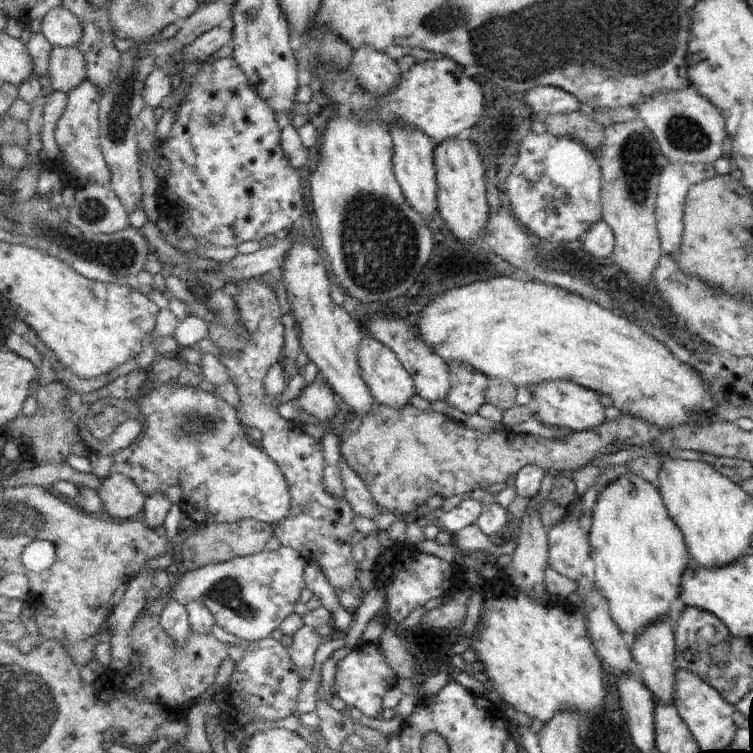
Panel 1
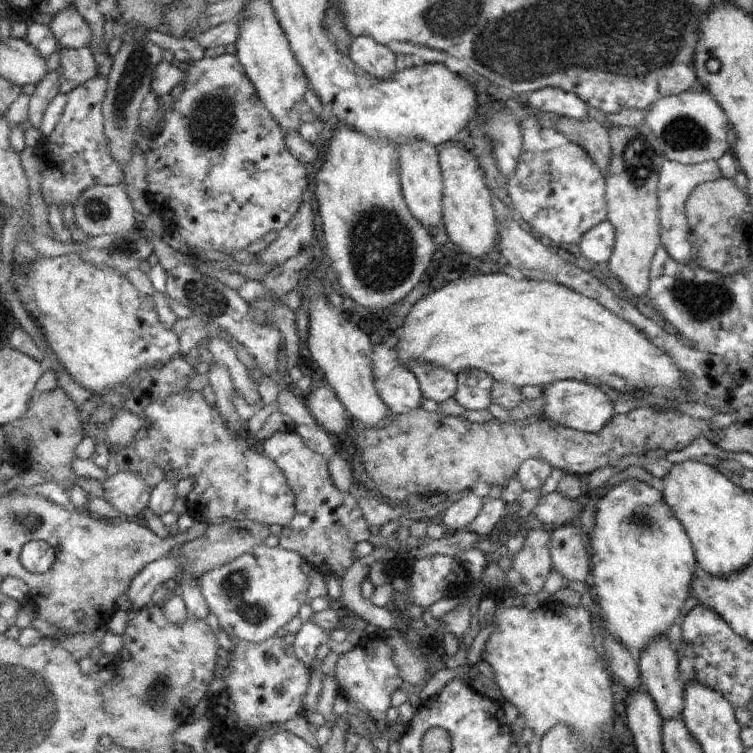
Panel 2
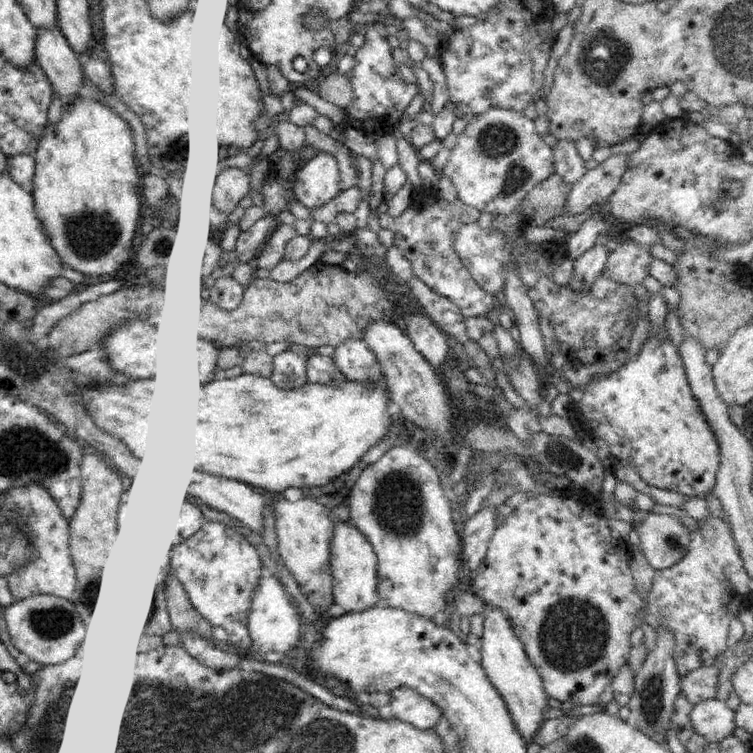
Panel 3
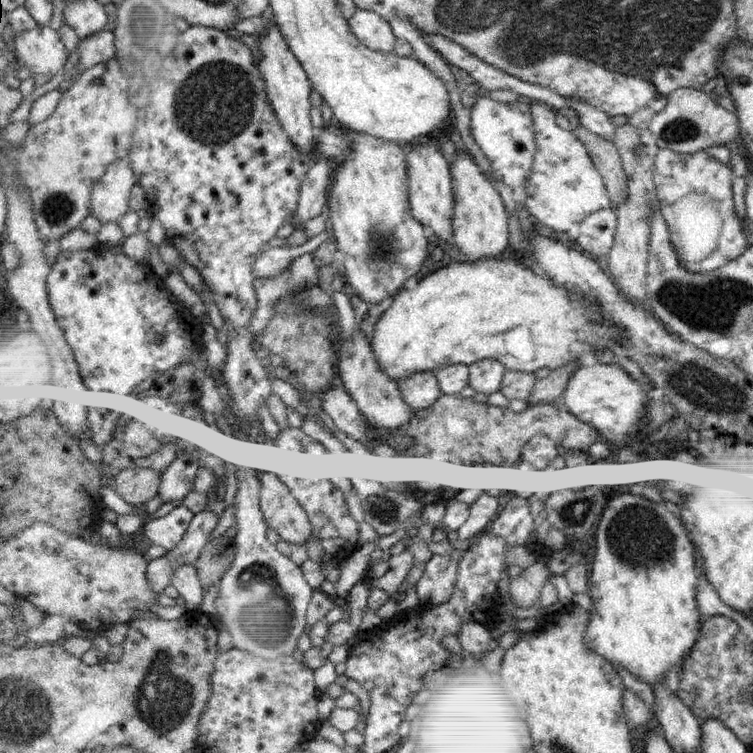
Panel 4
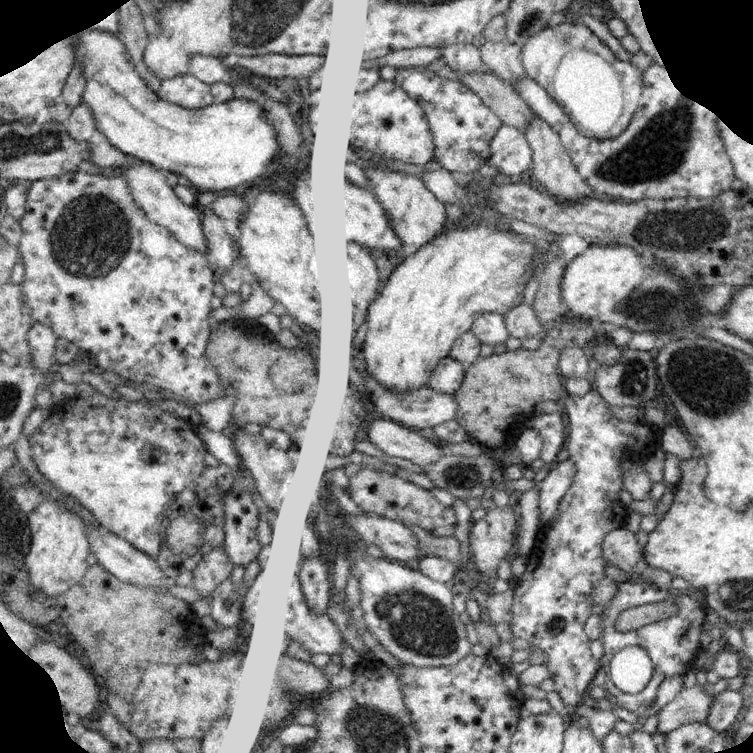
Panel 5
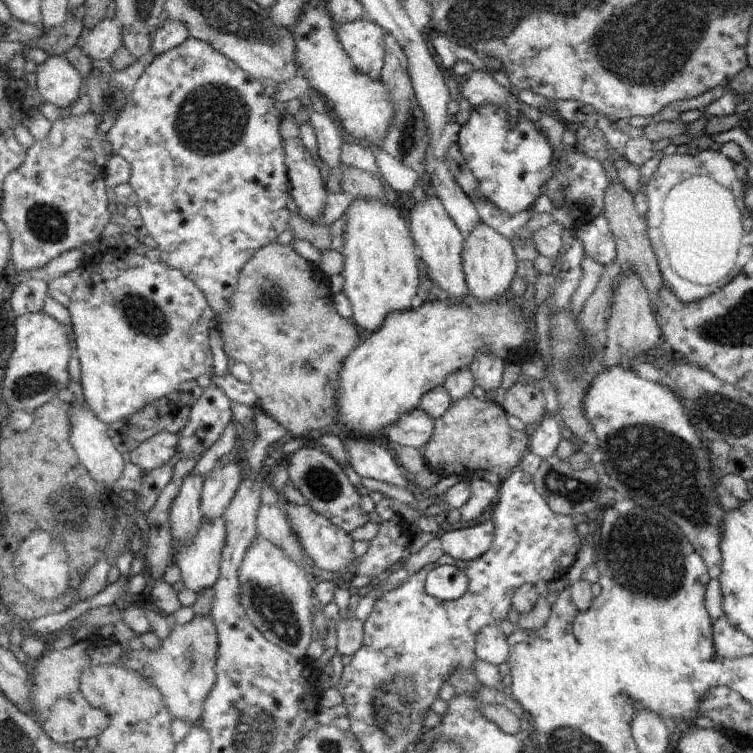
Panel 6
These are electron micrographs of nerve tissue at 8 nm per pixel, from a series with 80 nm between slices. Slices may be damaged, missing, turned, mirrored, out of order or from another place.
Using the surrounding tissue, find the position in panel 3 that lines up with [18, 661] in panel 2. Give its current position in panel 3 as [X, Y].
[748, 86]

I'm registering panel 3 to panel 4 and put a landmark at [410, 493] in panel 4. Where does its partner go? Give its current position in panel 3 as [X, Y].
[346, 273]

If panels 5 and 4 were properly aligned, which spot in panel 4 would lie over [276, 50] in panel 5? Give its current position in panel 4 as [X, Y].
[469, 45]

